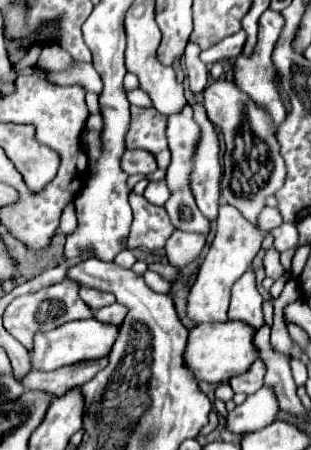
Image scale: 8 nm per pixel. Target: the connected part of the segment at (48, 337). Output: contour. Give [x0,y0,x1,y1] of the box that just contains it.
[30,317,118,371]

